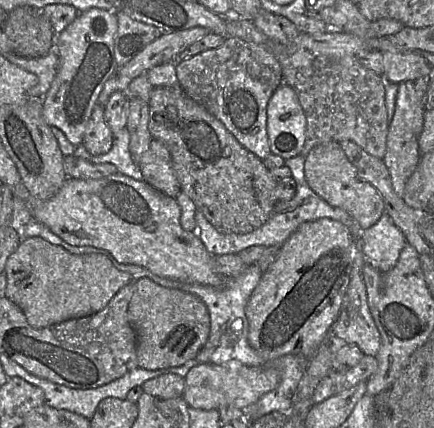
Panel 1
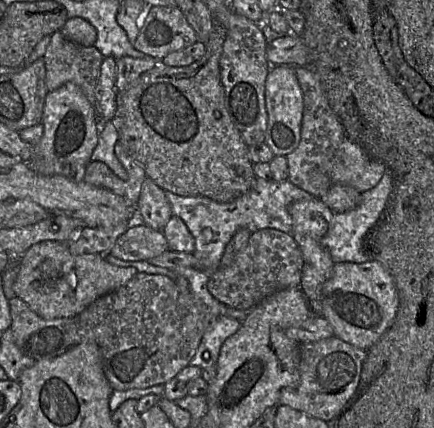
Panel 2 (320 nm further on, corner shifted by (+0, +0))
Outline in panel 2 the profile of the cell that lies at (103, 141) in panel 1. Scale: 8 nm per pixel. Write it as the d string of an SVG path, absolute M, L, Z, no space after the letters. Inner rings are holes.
M103 57L96 87L95 111L99 122L108 122L117 116L116 62L113 57Z

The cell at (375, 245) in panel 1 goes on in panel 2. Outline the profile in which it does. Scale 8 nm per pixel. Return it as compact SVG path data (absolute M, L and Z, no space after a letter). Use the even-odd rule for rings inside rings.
M387 169L378 184L372 189L361 194L359 205L344 213L335 213L333 222L322 239L322 245L328 250L334 263L353 262L363 263L368 261L369 255L365 255L360 248L360 239L372 226L381 220L391 198L394 189L394 179Z

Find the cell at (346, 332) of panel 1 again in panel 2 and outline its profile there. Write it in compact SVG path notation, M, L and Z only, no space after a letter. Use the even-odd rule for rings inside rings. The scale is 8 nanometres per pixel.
M316 197L292 203L289 206L289 213L293 220L292 235L301 250L304 261L300 288L309 300L314 315L320 315L318 300L321 289L330 278L335 265L328 250L322 245L322 239L328 232L335 213L321 199Z

